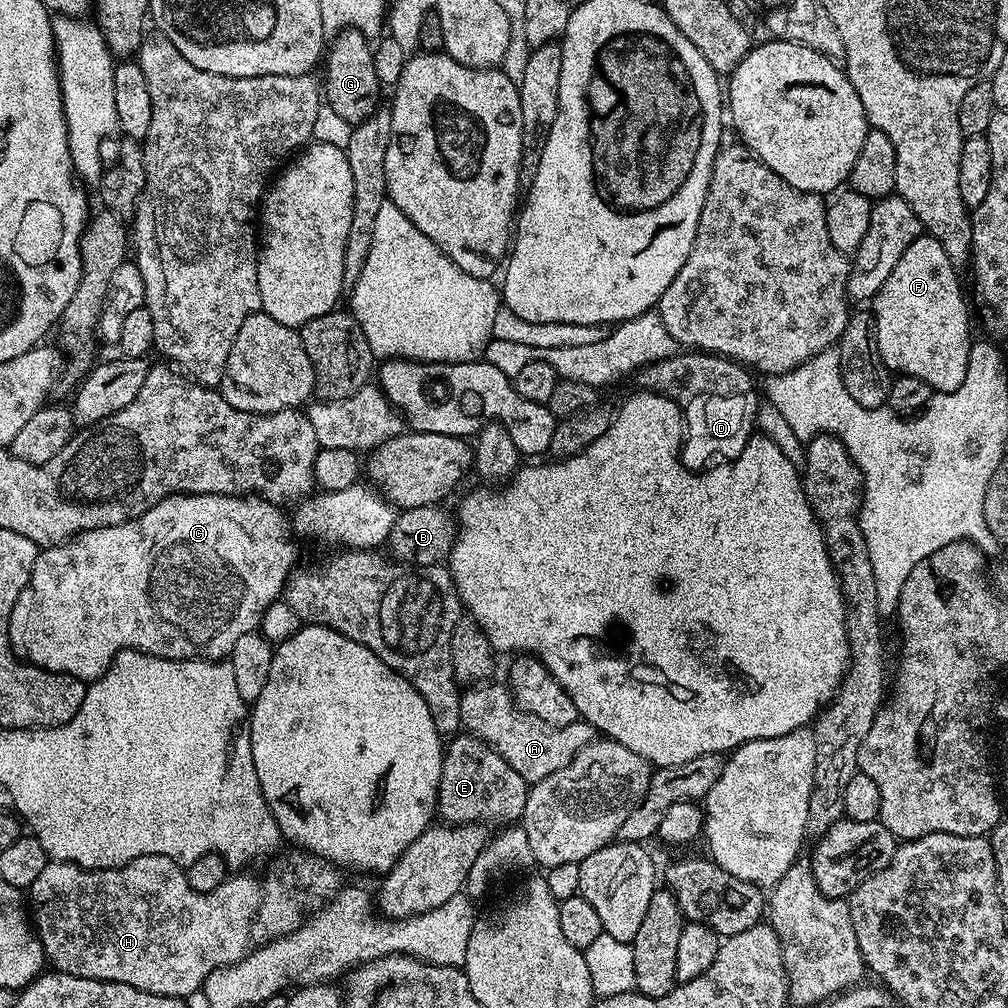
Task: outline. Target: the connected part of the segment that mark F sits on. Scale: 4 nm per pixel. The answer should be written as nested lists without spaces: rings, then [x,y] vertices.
[[[921,234],[906,246],[906,254],[898,258],[898,266],[890,270],[890,278],[882,282],[882,290],[874,297],[876,337],[882,362],[893,373],[922,378],[922,382],[939,392],[962,386],[974,339],[974,333],[968,329],[968,304],[956,276],[958,270],[946,258],[942,242]]]

